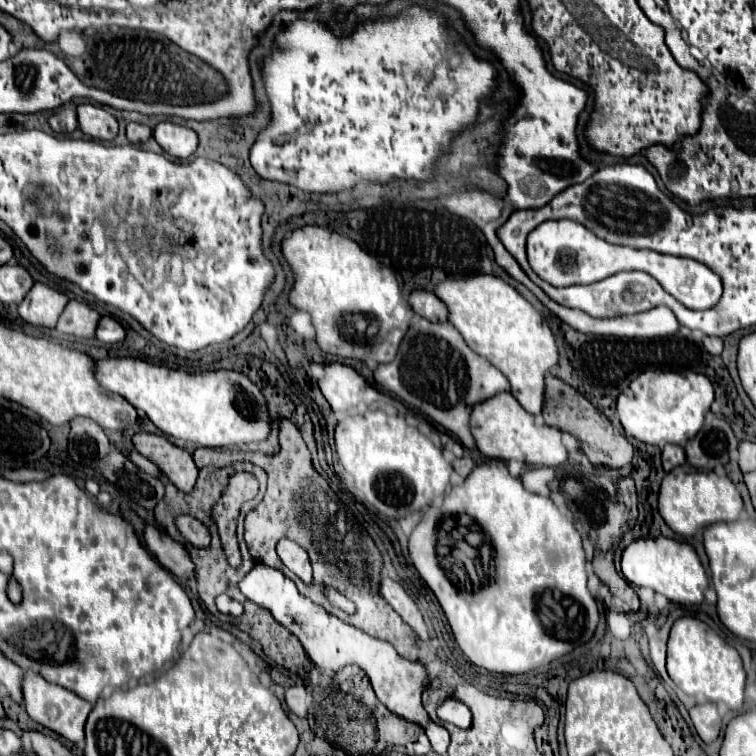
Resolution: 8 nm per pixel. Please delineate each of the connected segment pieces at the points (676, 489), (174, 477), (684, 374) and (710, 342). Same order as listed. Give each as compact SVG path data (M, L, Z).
M689 464L673 468L661 482L659 512L667 526L679 536L693 536L715 522L735 522L743 510L743 498L729 476L717 476L715 472L699 472Z
M147 432L135 434L133 446L137 448L139 454L143 454L147 460L157 464L163 476L171 484L175 484L175 488L179 488L185 494L193 490L199 470L193 462L193 456L187 450L175 446L163 436L147 434Z
M645 370L617 398L617 414L627 436L639 442L685 446L703 426L705 412L713 402L713 386L707 376L688 370Z
M705 336L705 338L703 338L703 346L705 346L705 350L707 350L709 354L713 354L713 356L721 356L721 352L723 352L723 340L721 340L721 338Z

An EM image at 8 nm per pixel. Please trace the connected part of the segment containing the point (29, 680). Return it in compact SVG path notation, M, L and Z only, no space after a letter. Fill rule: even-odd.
M25 670L25 676L23 676L23 704L25 704L25 710L27 714L39 722L41 726L47 726L49 730L57 732L59 736L71 740L71 742L81 742L83 740L83 726L85 726L85 720L91 712L91 704L81 700L77 694L65 690L63 686L59 684L51 684L47 682L45 678L41 678L39 674L31 672L31 670Z

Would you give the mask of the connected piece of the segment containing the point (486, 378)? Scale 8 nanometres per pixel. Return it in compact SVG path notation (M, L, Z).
M415 316L411 322L411 328L399 346L399 356L395 356L393 362L375 368L375 382L455 434L465 448L475 448L475 438L469 430L473 406L511 390L503 372L487 358L477 356L449 322L433 324L421 316Z

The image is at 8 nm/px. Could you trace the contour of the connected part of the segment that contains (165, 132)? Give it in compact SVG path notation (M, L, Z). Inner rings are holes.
M159 122L153 132L157 144L175 158L189 158L197 148L197 132L175 122Z

